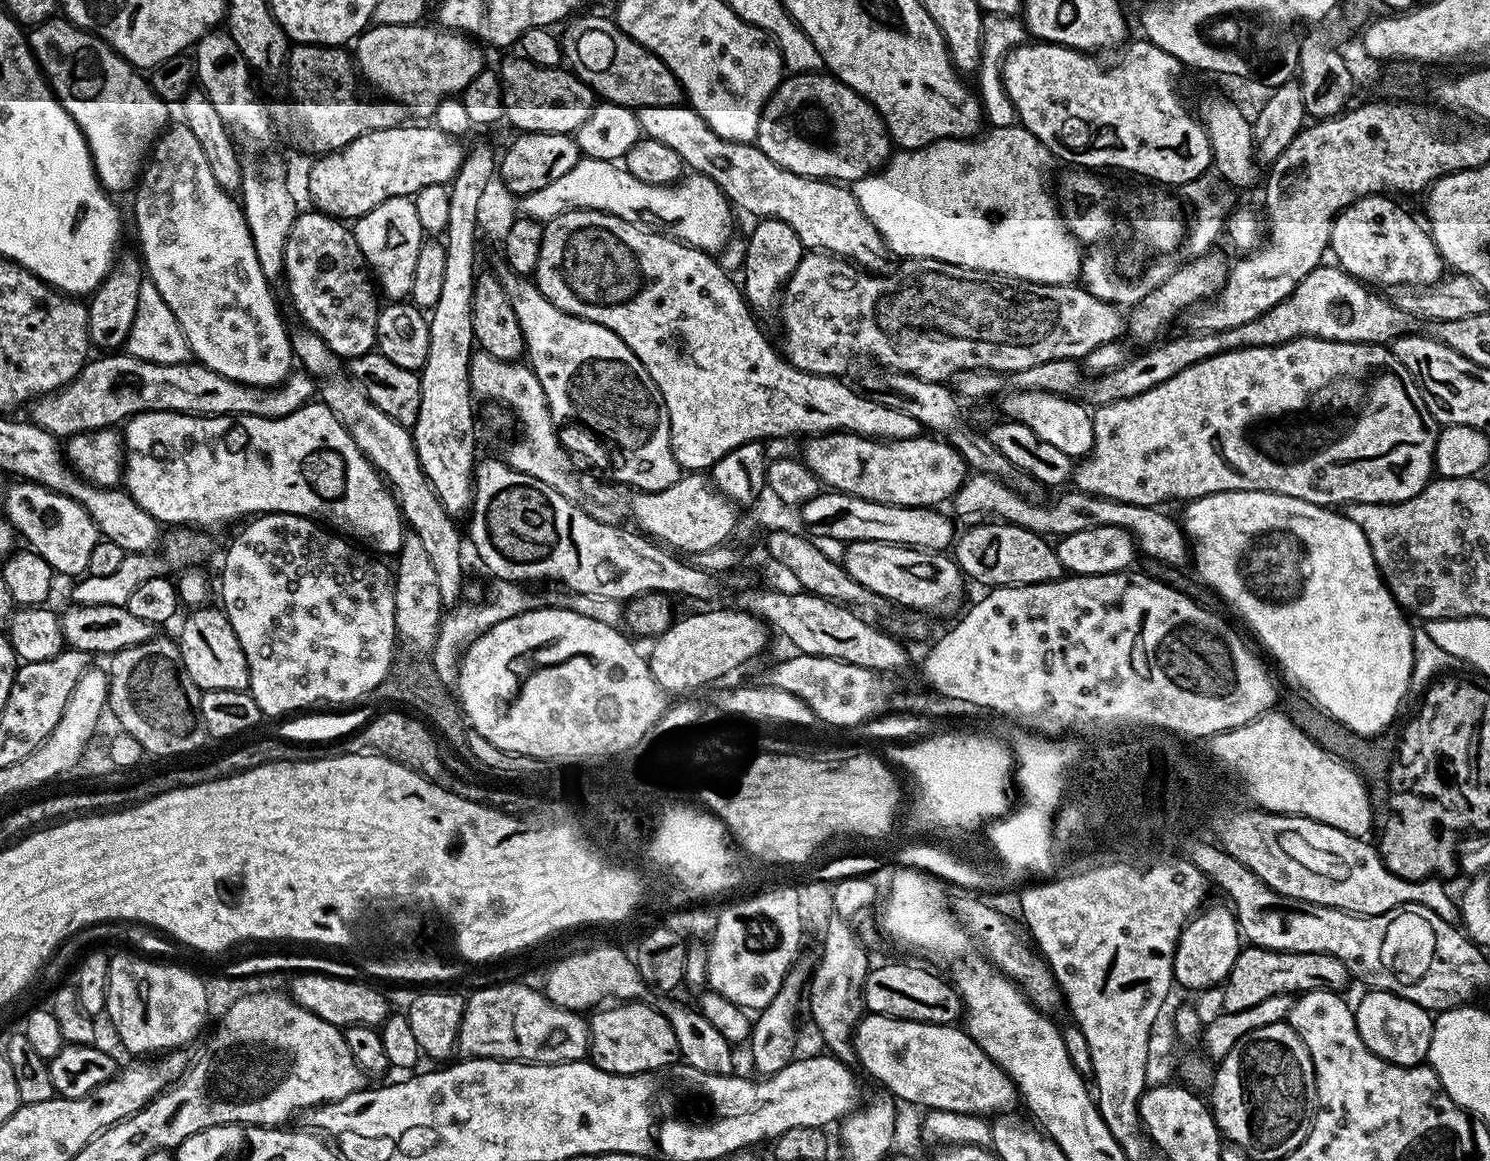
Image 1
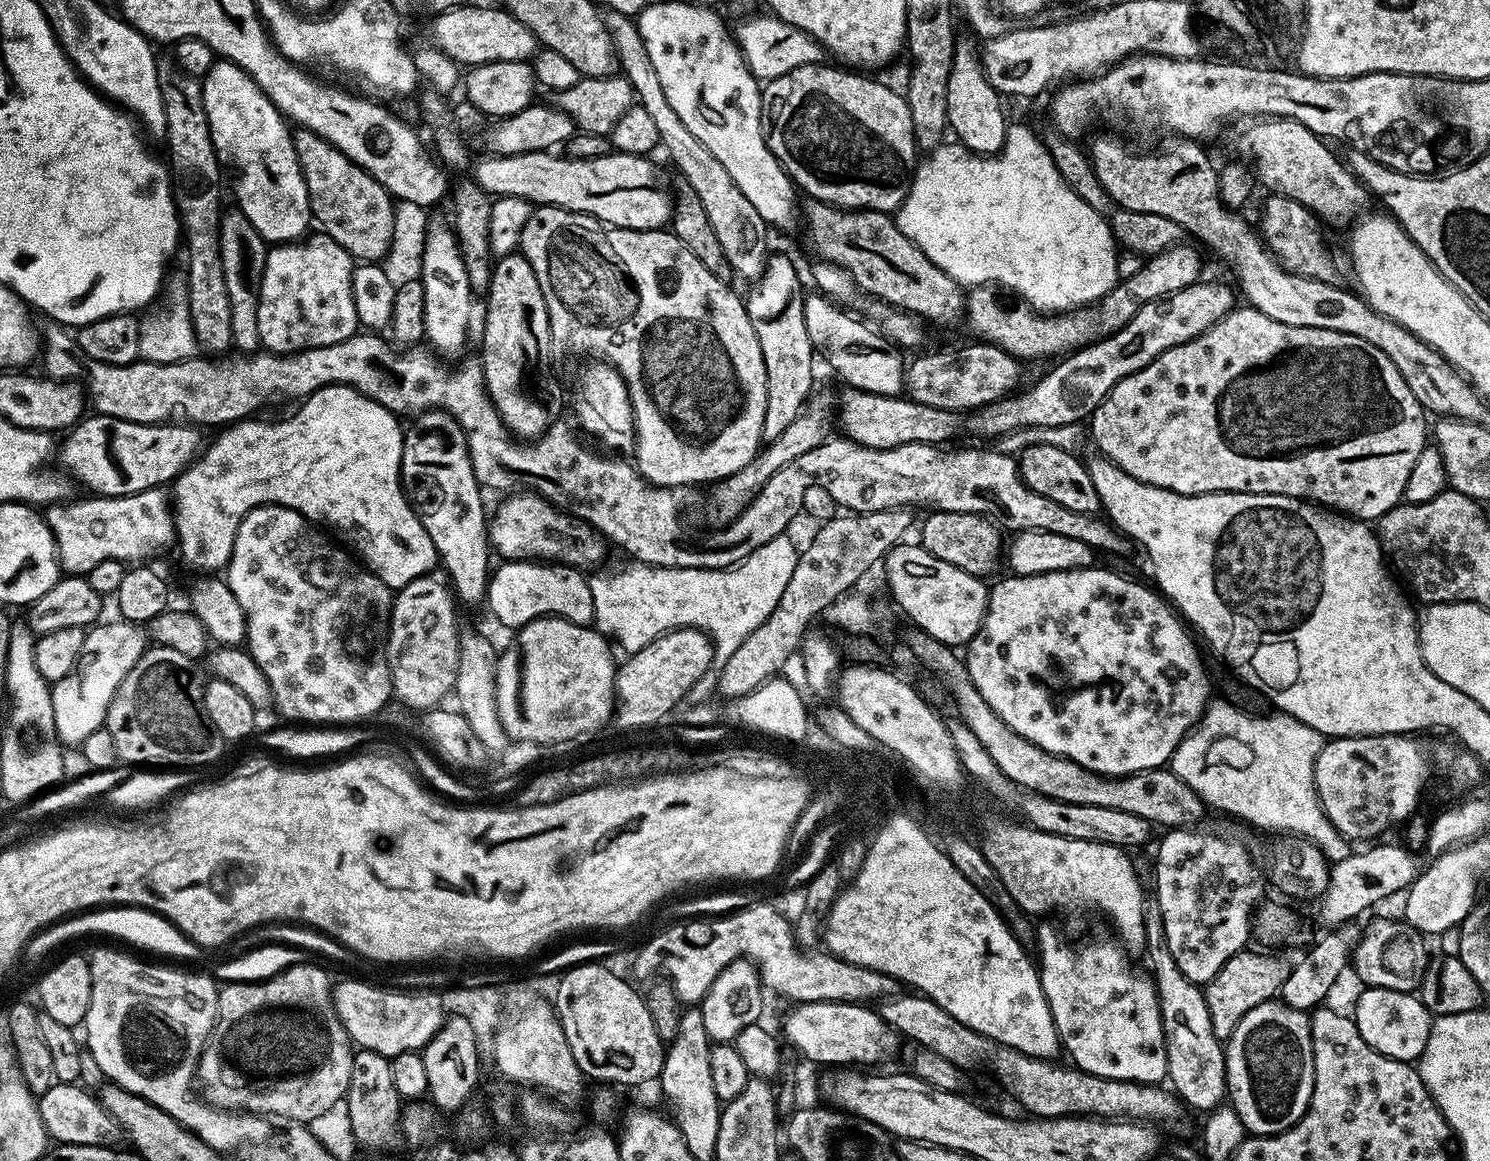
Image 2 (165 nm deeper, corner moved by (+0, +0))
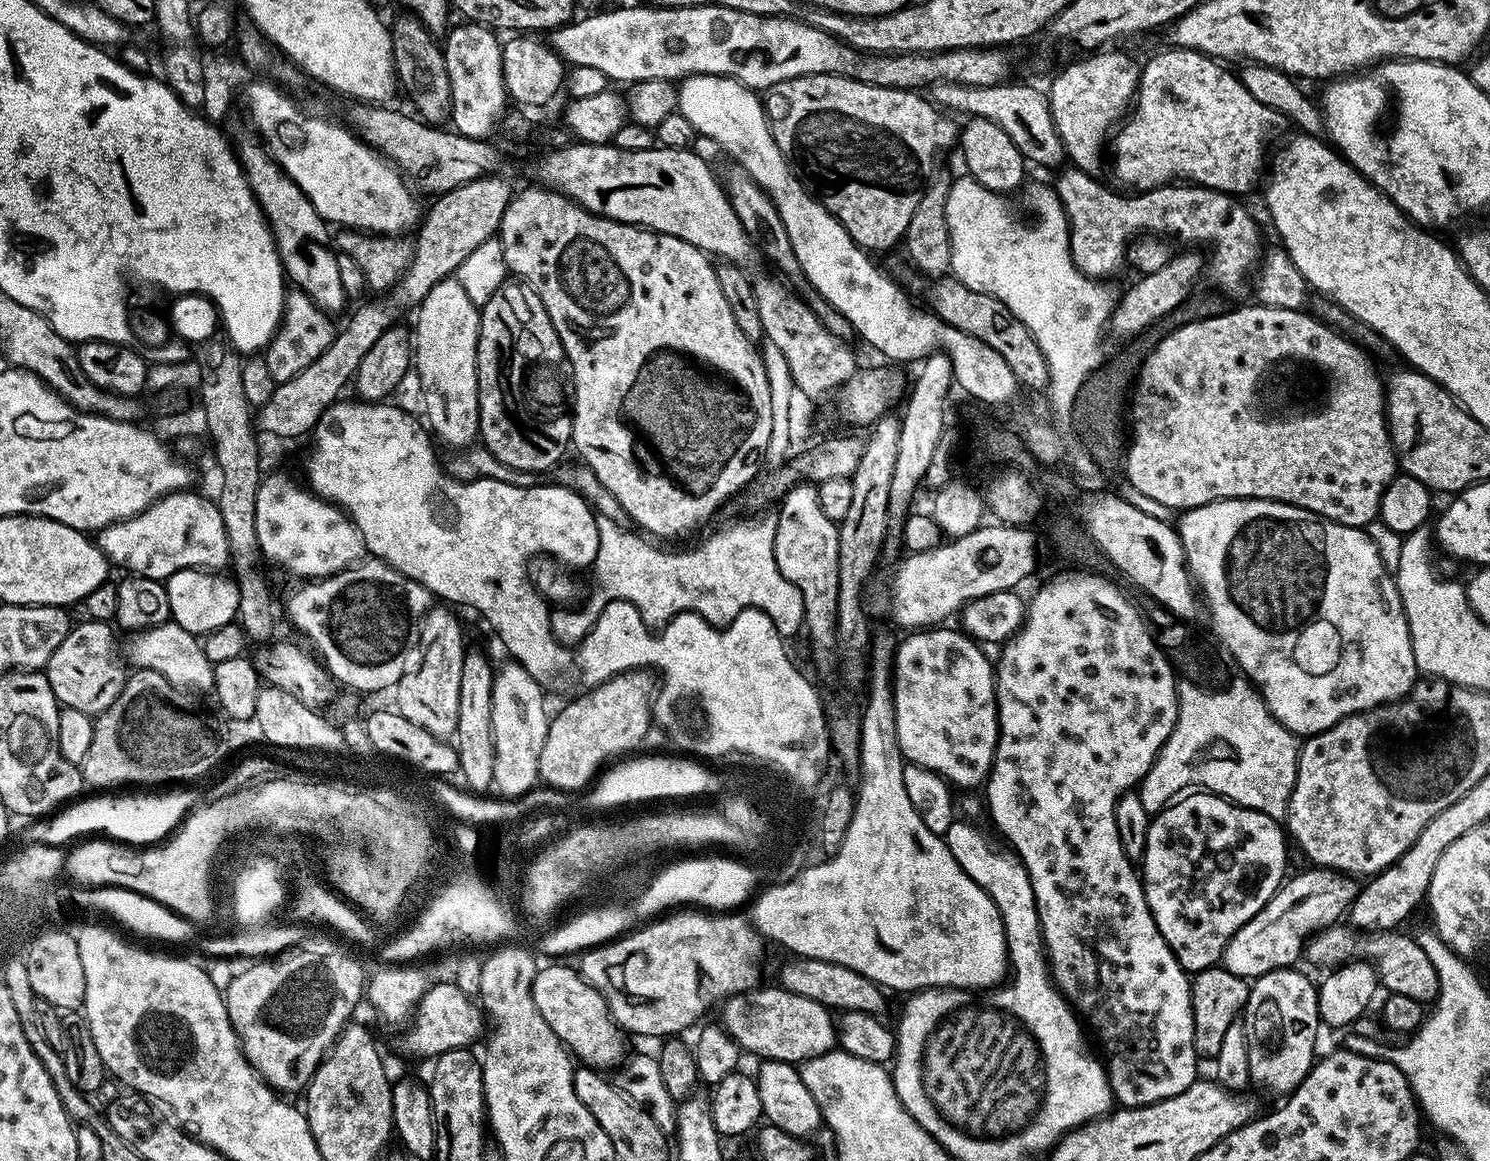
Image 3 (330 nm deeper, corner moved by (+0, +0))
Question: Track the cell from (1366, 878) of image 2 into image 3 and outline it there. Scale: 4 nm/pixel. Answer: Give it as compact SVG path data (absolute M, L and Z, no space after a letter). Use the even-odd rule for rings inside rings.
M1308 866L1297 876L1289 875L1270 902L1266 902L1266 906L1262 906L1262 910L1258 910L1258 914L1254 914L1254 918L1230 938L1222 957L1223 968L1251 982L1262 974L1293 967L1297 963L1295 960L1305 955L1309 938L1345 919L1357 891L1358 884L1353 877L1333 872L1330 868Z

